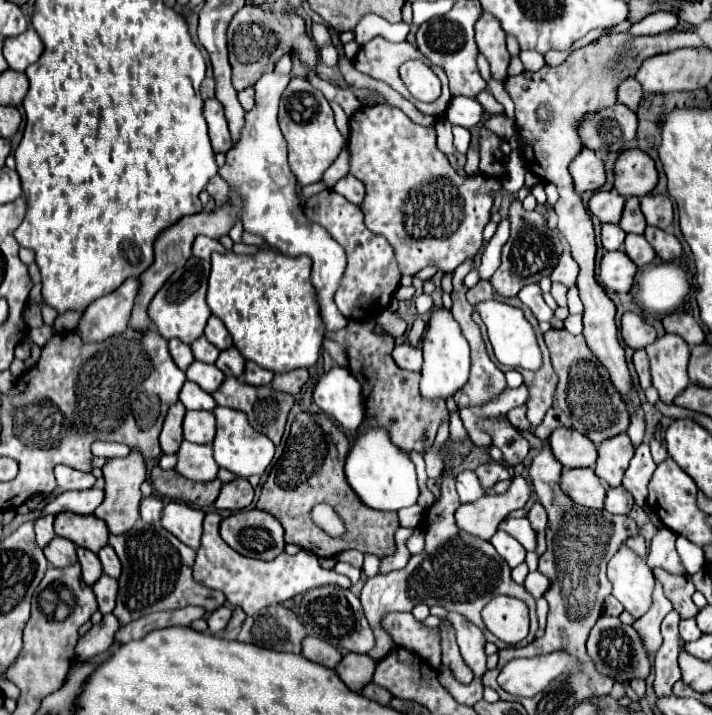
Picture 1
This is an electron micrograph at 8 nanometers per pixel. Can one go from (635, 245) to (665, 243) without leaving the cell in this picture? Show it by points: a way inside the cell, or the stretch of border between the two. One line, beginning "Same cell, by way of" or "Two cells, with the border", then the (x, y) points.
Two cells, with the border (644, 235), (646, 237), (646, 240), (648, 240), (648, 242), (652, 245), (652, 248), (654, 248), (654, 250), (656, 251), (658, 260)

